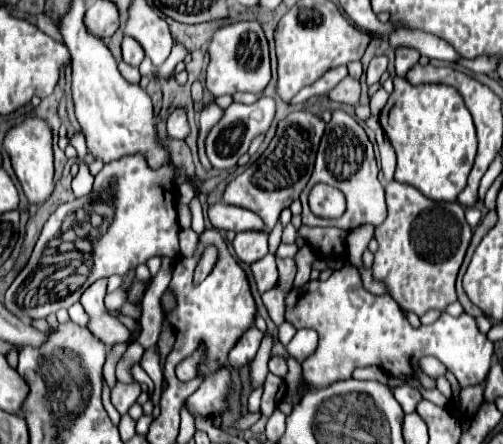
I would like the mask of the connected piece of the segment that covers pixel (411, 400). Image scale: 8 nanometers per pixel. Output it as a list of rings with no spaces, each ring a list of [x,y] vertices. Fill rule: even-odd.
[[[408,384],[394,386],[394,388],[392,388],[392,394],[394,394],[394,398],[398,400],[398,404],[402,406],[402,410],[404,410],[406,414],[414,412],[414,410],[416,410],[416,404],[422,400],[422,394],[420,394],[416,388],[408,386]]]

